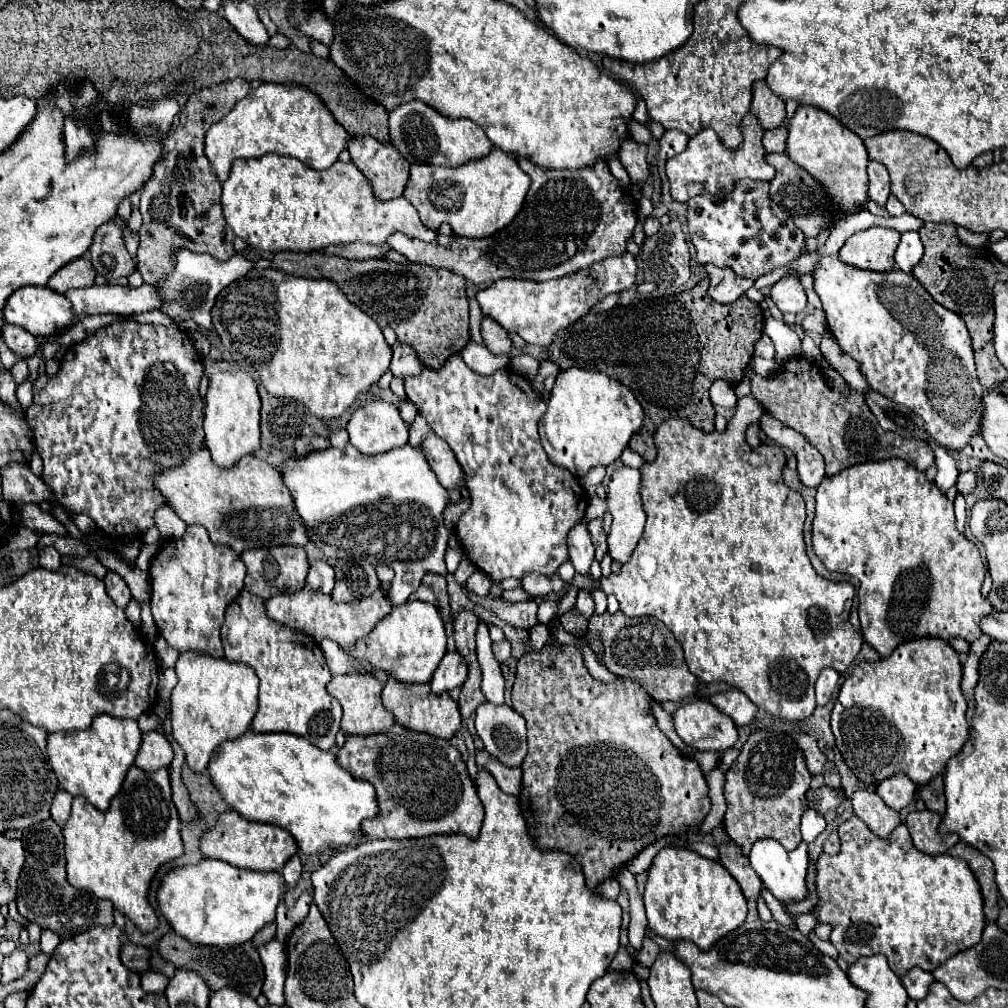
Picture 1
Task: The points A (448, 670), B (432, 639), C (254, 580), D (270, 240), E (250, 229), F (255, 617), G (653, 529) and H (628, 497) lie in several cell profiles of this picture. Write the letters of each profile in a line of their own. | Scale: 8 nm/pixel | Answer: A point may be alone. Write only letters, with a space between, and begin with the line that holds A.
A
B
C
D E
F
G
H

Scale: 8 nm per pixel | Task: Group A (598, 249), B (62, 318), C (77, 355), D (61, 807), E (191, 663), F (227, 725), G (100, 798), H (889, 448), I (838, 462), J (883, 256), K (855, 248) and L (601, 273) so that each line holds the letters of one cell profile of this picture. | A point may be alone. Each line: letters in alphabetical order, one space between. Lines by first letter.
A
B
C
D
E F
G
H I
J K
L

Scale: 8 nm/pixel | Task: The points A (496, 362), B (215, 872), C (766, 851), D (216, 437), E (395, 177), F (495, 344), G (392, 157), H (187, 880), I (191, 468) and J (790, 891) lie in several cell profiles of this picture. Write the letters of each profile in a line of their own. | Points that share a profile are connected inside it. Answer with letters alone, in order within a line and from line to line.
A
B H
C J
D
E G
F
I

